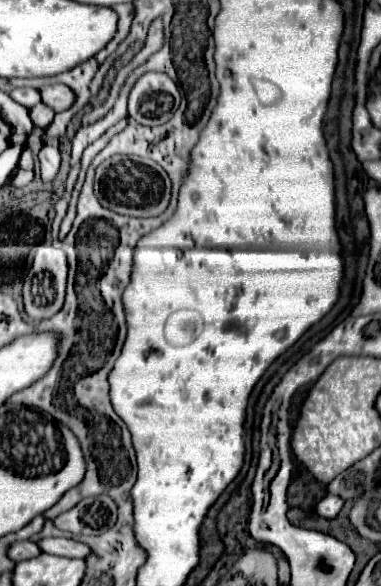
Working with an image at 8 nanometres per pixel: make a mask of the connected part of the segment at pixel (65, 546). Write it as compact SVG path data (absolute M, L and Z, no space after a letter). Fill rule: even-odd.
M42 538L36 542L38 548L46 554L54 556L66 556L66 558L86 558L90 554L90 548L86 544L68 540L68 538Z

